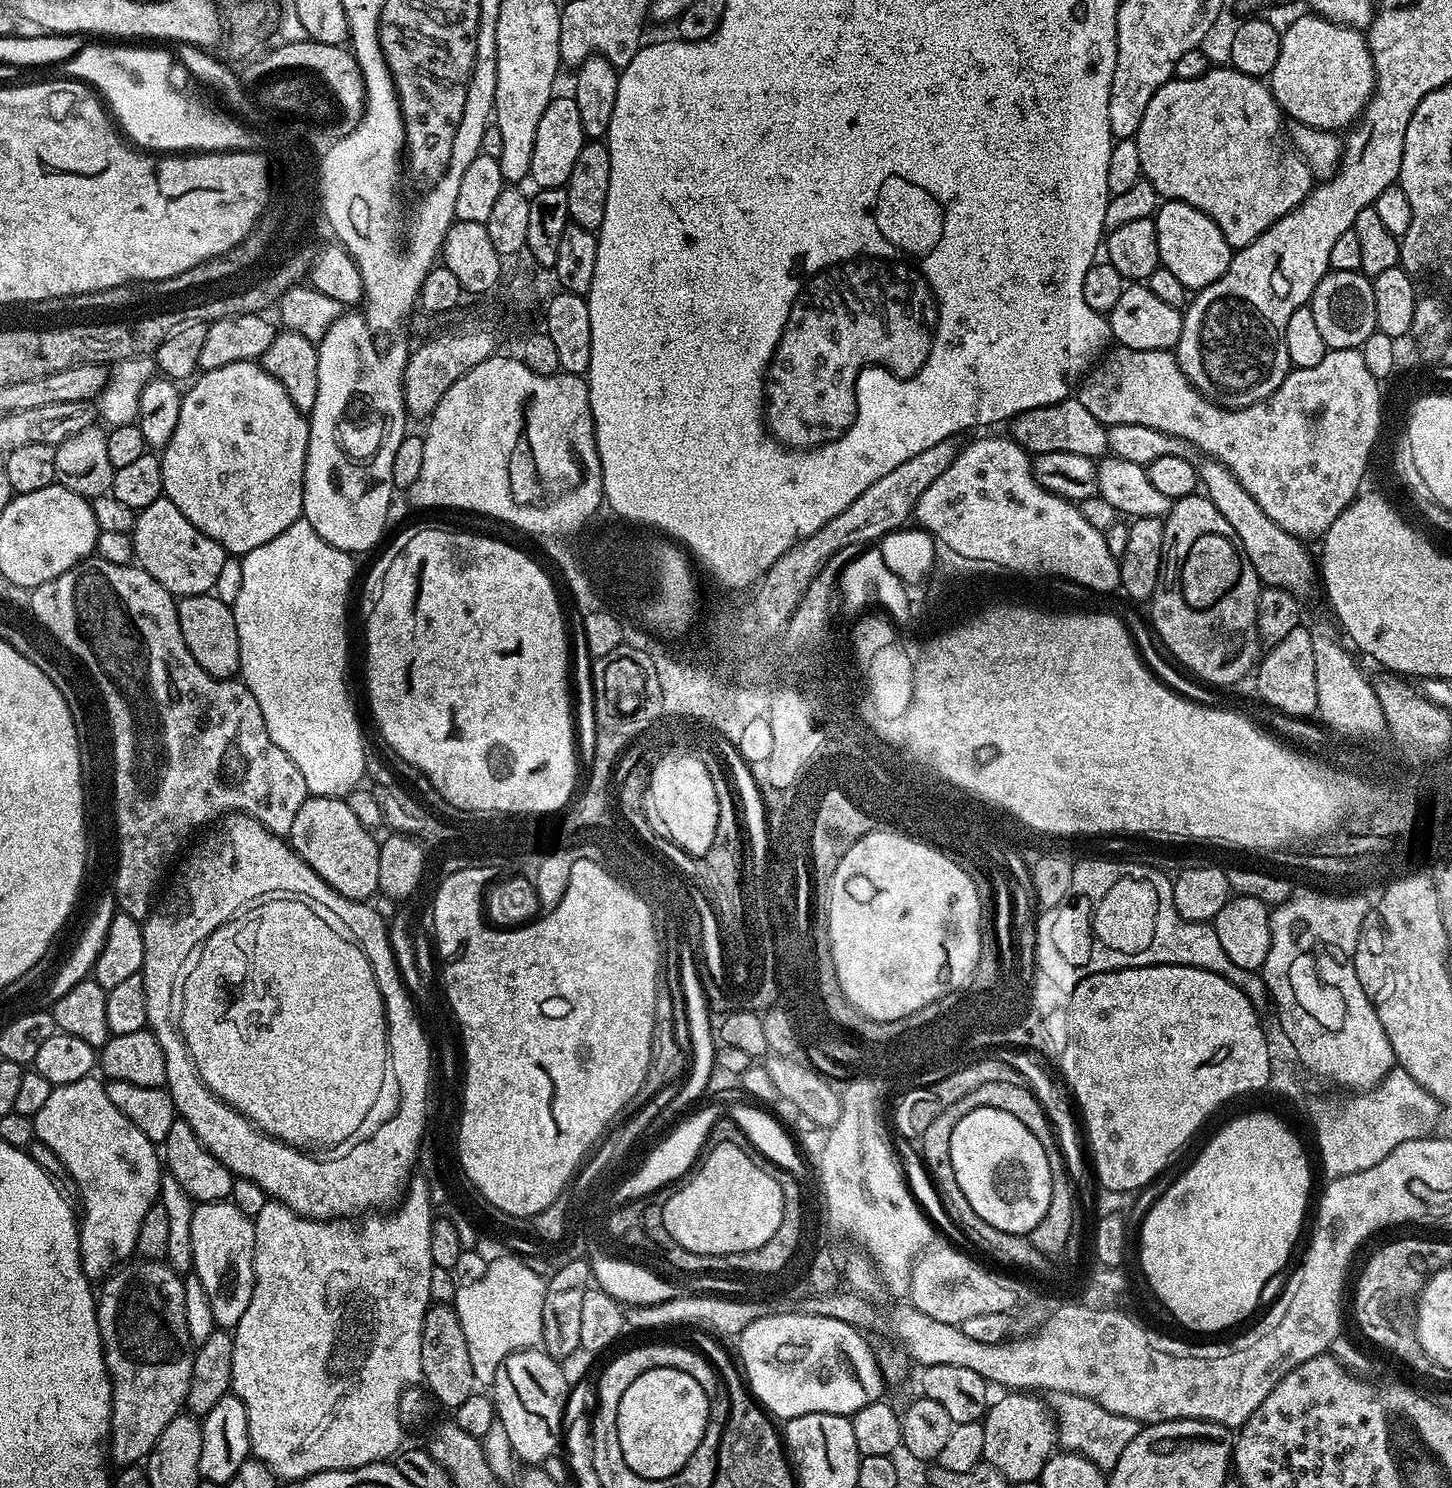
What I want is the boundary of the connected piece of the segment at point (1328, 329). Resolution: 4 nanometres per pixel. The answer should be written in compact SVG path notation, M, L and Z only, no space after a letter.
M1329 272L1318 282L1314 290L1310 307L1314 319L1318 325L1318 331L1330 350L1346 350L1347 348L1359 348L1378 329L1376 326L1376 315L1374 314L1374 290L1369 277L1363 272Z

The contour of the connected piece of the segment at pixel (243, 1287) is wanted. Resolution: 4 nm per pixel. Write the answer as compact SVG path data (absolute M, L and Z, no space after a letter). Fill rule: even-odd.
M215 1200L209 1204L197 1203L188 1220L188 1244L192 1247L191 1271L202 1282L202 1290L206 1290L206 1298L210 1298L210 1313L214 1316L216 1328L220 1330L235 1329L236 1323L246 1314L246 1306L250 1306L250 1298L254 1294L256 1279L254 1278L254 1220L242 1214L238 1206L228 1200Z

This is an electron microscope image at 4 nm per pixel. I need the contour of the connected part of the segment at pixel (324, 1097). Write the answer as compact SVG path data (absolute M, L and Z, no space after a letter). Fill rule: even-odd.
M268 898L214 930L214 934L210 934L199 949L197 960L191 968L187 973L188 981L186 976L182 984L182 999L178 1004L178 1027L180 1035L184 1037L186 1051L200 1075L201 1085L211 1095L224 1100L235 1112L240 1112L260 1131L284 1144L301 1150L310 1150L312 1146L336 1148L339 1144L347 1145L348 1138L359 1130L371 1114L384 1086L384 1076L386 1080L390 1070L384 999L378 990L374 970L370 970L370 962L366 962L366 954L362 954L359 946L337 931L307 900Z

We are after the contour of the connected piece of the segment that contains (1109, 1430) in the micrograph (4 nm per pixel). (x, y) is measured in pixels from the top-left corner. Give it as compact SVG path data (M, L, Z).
M1057 1392L1051 1397L1050 1408L1058 1425L1058 1444L1069 1452L1081 1452L1090 1462L1094 1462L1101 1470L1110 1470L1122 1458L1122 1450L1140 1433L1141 1425L1137 1421L1114 1414L1106 1410L1098 1402L1085 1396L1075 1396L1073 1392Z

